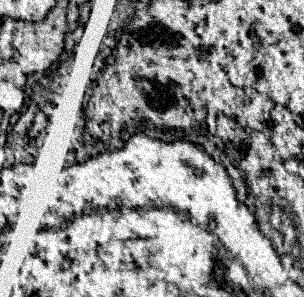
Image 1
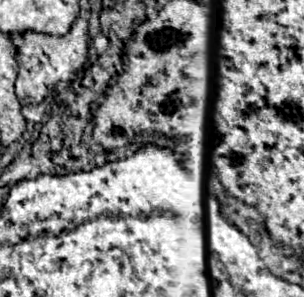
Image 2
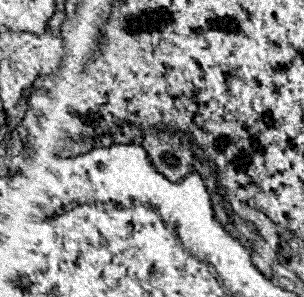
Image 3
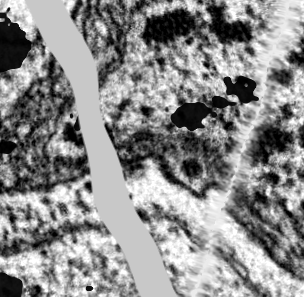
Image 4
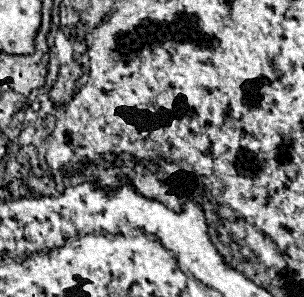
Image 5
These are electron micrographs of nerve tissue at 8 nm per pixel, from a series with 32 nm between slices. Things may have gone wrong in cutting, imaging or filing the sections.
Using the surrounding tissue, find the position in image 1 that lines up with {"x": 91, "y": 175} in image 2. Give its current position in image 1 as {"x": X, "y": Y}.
{"x": 87, "y": 169}

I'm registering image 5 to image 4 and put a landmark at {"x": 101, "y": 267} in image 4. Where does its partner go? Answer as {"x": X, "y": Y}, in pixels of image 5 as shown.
{"x": 108, "y": 272}

